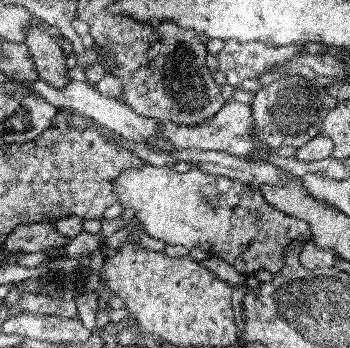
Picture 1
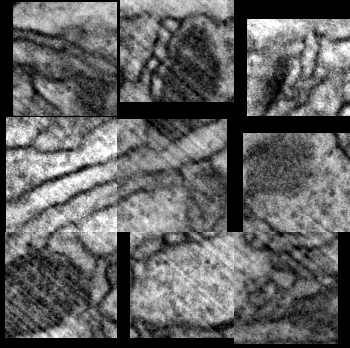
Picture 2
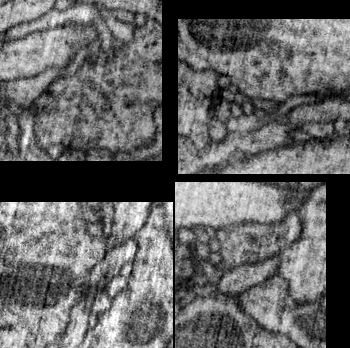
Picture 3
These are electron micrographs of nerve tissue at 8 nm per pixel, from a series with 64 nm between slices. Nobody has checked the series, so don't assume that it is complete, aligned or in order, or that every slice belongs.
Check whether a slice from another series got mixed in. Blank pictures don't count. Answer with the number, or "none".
none

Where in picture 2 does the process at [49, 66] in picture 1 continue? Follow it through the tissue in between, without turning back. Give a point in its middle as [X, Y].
[298, 179]

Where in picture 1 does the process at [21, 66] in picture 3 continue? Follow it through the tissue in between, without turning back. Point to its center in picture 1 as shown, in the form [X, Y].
[193, 210]

